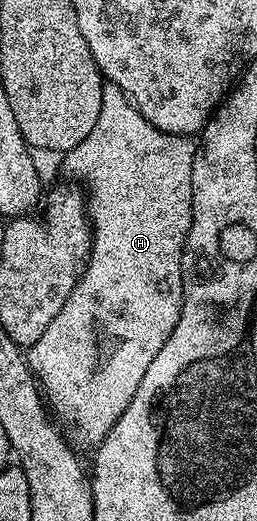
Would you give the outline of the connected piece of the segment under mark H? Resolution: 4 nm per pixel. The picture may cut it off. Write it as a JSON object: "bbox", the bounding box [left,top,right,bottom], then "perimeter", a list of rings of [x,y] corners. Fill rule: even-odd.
{"bbox":[26,82,197,447],"perimeter":[[[107,82],[102,91],[102,111],[98,111],[98,123],[94,123],[90,135],[86,135],[86,139],[82,139],[82,143],[78,143],[78,147],[63,154],[65,175],[72,180],[72,183],[79,183],[86,194],[88,223],[92,226],[92,250],[88,253],[88,259],[82,266],[82,272],[74,291],[66,299],[62,311],[58,311],[58,315],[54,315],[50,327],[46,327],[46,331],[42,331],[42,339],[27,346],[26,356],[28,365],[32,369],[32,375],[40,386],[40,392],[47,408],[57,418],[60,416],[72,428],[73,438],[71,437],[71,440],[73,442],[81,441],[84,445],[95,447],[104,440],[104,436],[112,429],[112,424],[122,415],[122,411],[126,411],[130,399],[134,399],[134,391],[138,391],[138,383],[142,383],[142,375],[146,375],[150,363],[154,363],[154,355],[158,355],[158,351],[162,351],[162,343],[166,343],[166,339],[170,339],[170,331],[174,331],[174,327],[178,327],[178,319],[182,315],[182,303],[184,302],[182,255],[188,232],[192,226],[192,172],[194,171],[197,148],[197,142],[191,136],[182,133],[167,133],[151,125],[140,114],[139,109],[132,104],[132,100],[116,84]]]}

